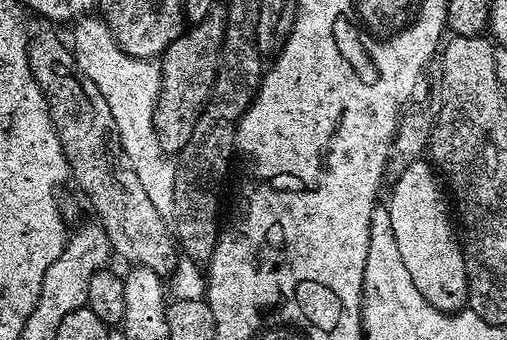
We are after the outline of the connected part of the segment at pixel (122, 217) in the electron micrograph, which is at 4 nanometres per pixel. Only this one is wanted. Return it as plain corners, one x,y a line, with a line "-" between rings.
39,32
36,36
34,33
30,37
27,45
27,61
33,70
35,85
43,91
43,96
47,99
47,109
67,159
70,179
79,183
80,190
87,195
88,202
95,207
103,232
111,242
114,255
124,256
131,266
148,268
160,274
174,273
177,255
175,256
176,245
173,243
172,231
170,234
163,222
164,213
153,206
149,194
145,194
145,188
138,181
137,174
133,174
133,170
123,159
121,142
117,134
117,122
109,114
109,104
105,102
105,98
101,98
101,90
97,90
97,86
93,86
93,82
89,82
89,78
85,78
85,74
79,72
72,49
68,45
66,48
51,32

